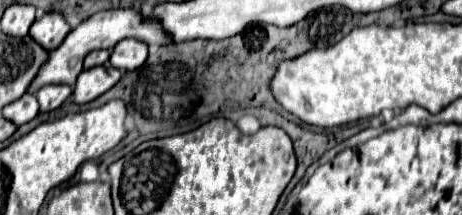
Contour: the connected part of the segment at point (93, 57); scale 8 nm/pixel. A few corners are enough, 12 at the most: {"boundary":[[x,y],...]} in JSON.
{"boundary":[[93,50],[85,58],[85,68],[101,66],[111,50]]}

